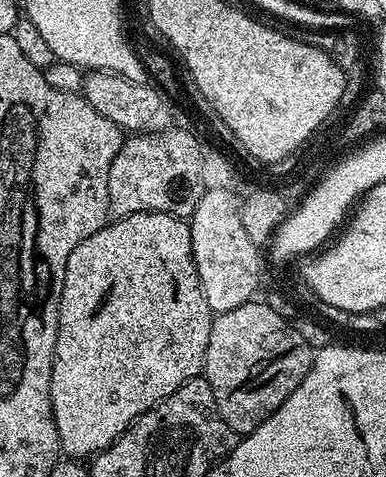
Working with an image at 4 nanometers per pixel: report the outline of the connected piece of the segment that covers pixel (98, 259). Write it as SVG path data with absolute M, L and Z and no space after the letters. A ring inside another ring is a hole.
M135 213L129 217L118 217L109 220L90 239L82 239L74 251L70 251L70 259L66 259L66 279L62 287L60 300L60 330L56 336L54 347L54 363L52 364L52 414L58 427L60 448L69 458L88 459L109 449L129 427L146 411L150 411L162 399L174 395L178 387L182 387L191 377L199 377L204 372L204 360L210 343L210 327L213 312L206 303L206 295L198 279L198 267L194 263L192 250L192 226L185 218L175 217L169 213Z

